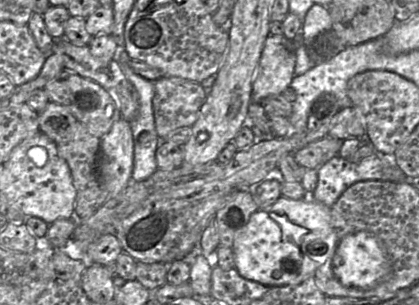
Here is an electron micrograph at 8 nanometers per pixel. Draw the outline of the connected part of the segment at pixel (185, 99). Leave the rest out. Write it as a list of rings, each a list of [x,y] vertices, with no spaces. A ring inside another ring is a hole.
[[[162,77],[154,82],[154,88],[155,129],[160,140],[175,129],[194,125],[207,99],[207,89],[179,77]]]

